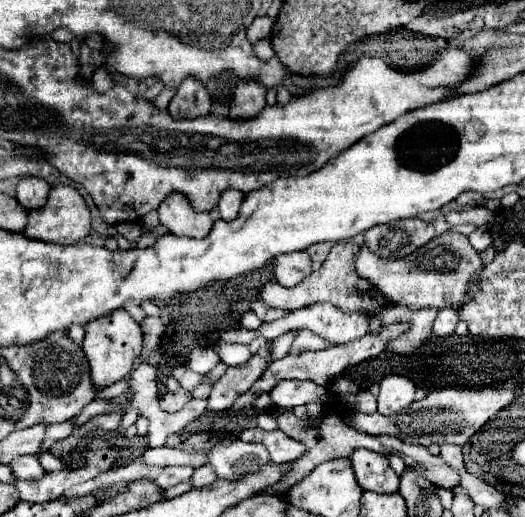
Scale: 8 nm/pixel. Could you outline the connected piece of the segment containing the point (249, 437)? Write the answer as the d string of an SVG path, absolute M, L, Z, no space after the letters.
M248 428L248 430L240 432L238 438L242 438L244 442L258 442L258 444L266 446L272 464L292 462L292 460L296 460L300 454L304 454L304 450L306 450L304 444L300 444L300 442L294 440L294 438L290 438L290 436L284 434L282 430L264 432L264 430L260 430L260 428Z

